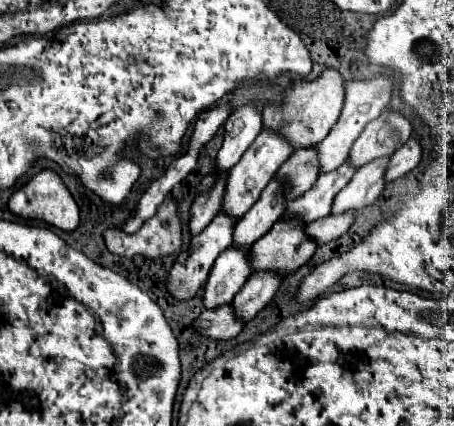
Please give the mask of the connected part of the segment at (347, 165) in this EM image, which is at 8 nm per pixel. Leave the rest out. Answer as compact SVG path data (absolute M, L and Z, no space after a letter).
M346 159L338 169L320 175L310 191L306 191L300 199L288 203L288 213L284 213L284 217L300 215L306 223L312 223L328 215L332 211L332 201L336 193L342 187L346 187L346 183L352 179L354 173L356 173L356 165L352 165L352 161Z

